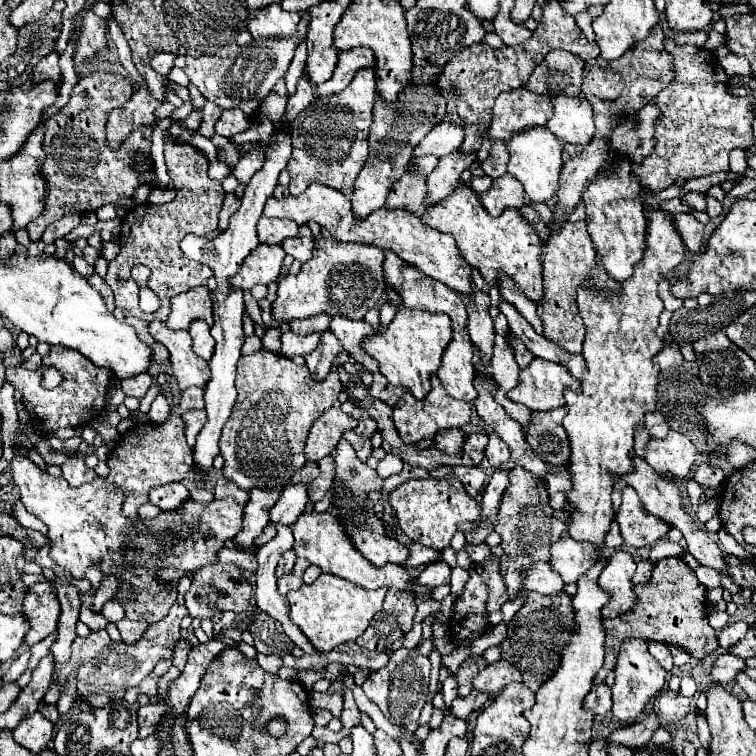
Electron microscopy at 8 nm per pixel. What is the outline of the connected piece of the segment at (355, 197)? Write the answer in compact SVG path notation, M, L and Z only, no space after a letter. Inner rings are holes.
M417 62L413 66L413 80L407 90L401 92L397 102L391 106L385 104L383 98L377 98L373 110L373 124L369 132L369 158L355 180L355 190L351 194L353 214L355 218L367 218L371 212L383 208L389 188L395 180L399 180L407 172L409 158L413 156L413 148L423 140L423 136L442 120L445 120L445 100L437 96L435 74L437 64ZM423 64L423 66L421 66Z

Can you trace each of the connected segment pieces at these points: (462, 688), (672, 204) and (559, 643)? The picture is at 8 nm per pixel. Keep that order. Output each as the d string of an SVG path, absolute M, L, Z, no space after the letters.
M467 658L467 660L459 666L459 670L457 670L459 696L465 696L465 694L469 694L469 692L473 690L471 680L473 680L473 676L475 676L479 670L483 670L483 668L485 668L483 658Z
M673 198L673 200L665 200L659 204L659 208L663 208L669 214L677 214L677 212L691 212L691 208L681 200L681 198Z
M525 592L525 604L507 624L507 638L501 642L501 658L513 664L521 676L523 684L537 692L559 668L565 642L575 634L575 610L571 596L559 592L557 596L541 596L537 592Z

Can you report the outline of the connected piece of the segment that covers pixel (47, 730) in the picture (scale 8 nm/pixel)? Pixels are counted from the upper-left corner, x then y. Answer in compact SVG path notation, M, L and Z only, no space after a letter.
M39 712L31 714L31 718L25 718L13 730L13 738L33 754L41 754L45 748L49 748L51 736L53 736L53 724L49 724L49 720L43 718Z

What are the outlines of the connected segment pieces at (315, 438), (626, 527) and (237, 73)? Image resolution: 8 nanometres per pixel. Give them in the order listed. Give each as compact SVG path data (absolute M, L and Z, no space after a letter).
M341 408L325 410L309 430L307 444L305 444L307 460L319 460L329 456L335 450L337 442L341 440L343 432L355 426L357 426L357 420L341 412Z
M627 486L621 490L621 508L615 516L621 528L623 542L633 548L643 548L655 544L669 532L669 524L661 522L657 516L647 514L641 506L637 492Z
M301 20L295 38L293 40L289 38L289 42L263 40L263 44L251 42L249 46L225 44L215 56L199 56L199 58L177 56L175 66L189 76L189 82L195 84L207 100L215 102L221 108L241 108L245 114L253 116L257 114L263 98L285 76L293 60L293 52L301 42L301 38L305 36L307 36L307 20Z

